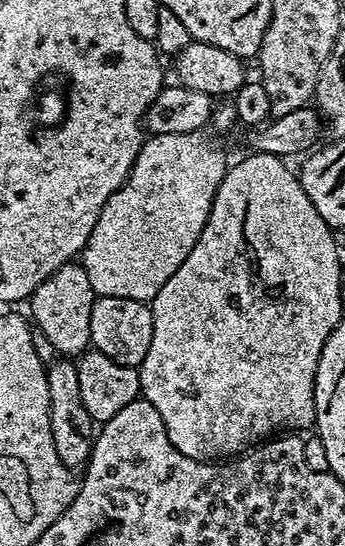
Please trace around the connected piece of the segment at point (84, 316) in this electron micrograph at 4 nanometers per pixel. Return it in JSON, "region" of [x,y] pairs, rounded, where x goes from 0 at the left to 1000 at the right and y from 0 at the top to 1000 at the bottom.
{"region":[[[232,480],[177,485],[162,498],[145,502],[99,529],[87,544],[96,579],[90,584],[99,588],[113,614],[119,617],[128,614],[139,621],[142,634],[162,643],[162,648],[177,648],[191,656],[220,656],[258,643],[267,626],[261,568],[278,544],[278,537],[261,524],[261,509],[249,509],[249,495],[241,482]]]}

